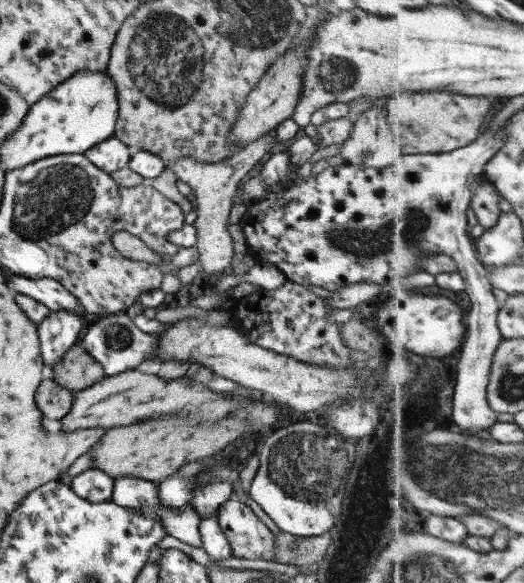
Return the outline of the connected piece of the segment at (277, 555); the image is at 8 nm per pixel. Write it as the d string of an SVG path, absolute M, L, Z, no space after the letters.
M279 530L275 534L275 551L272 560L286 565L306 567L319 562L330 545L330 533L314 537L300 537Z

